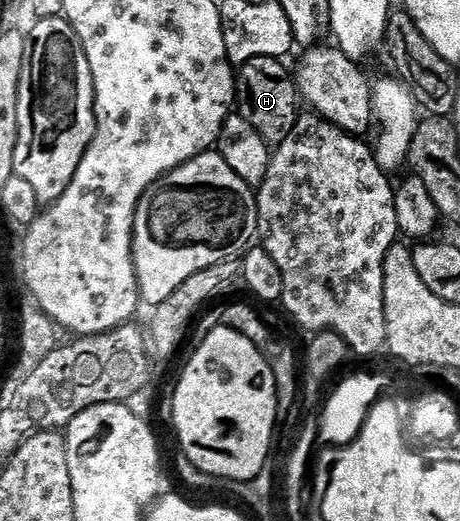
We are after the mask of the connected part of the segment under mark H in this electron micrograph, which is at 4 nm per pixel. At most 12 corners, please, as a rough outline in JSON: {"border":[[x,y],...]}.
{"border":[[275,56],[235,72],[235,108],[271,146],[297,125],[297,81]]}

